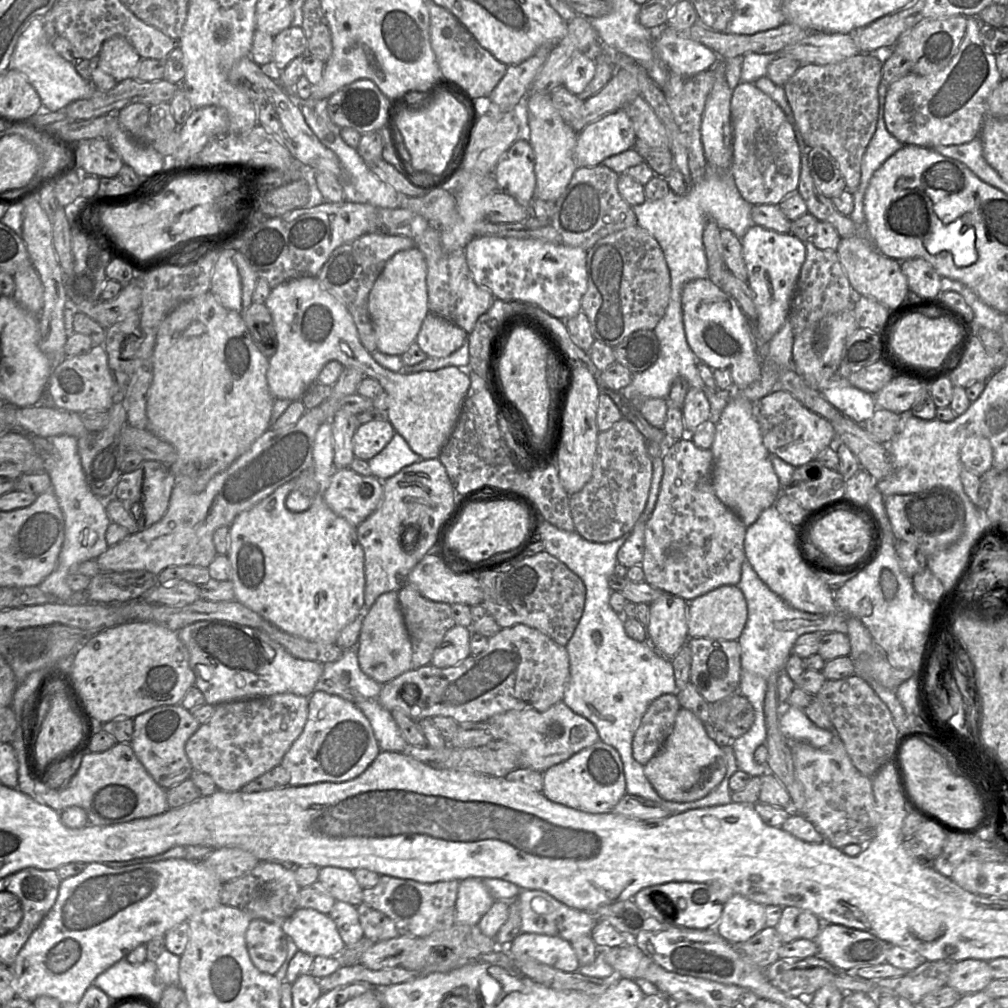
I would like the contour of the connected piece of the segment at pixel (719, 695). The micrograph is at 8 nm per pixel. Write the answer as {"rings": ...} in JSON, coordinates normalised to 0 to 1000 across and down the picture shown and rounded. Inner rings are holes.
{"rings":[[[684,633],[686,647],[685,678],[703,698],[732,687],[735,673],[734,641],[731,635]]]}

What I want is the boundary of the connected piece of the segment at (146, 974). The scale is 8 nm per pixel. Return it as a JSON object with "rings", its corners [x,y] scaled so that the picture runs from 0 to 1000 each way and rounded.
{"rings":[[[163,942],[154,953],[144,953],[140,957],[131,957],[124,950],[95,969],[92,976],[110,991],[126,985],[143,985],[159,997],[164,980],[178,975],[179,949]]]}

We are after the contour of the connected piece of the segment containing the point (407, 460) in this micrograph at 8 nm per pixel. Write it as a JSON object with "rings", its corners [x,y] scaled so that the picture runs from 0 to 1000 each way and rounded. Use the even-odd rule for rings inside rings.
{"rings":[[[394,429],[383,443],[365,456],[369,471],[376,476],[383,476],[400,463],[416,458],[419,454],[409,447],[403,437]]]}

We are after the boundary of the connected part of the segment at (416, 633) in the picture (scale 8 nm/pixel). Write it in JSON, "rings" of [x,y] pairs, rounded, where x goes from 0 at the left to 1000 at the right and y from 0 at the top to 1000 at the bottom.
{"rings":[[[404,578],[395,586],[395,596],[408,636],[409,664],[415,664],[428,658],[431,645],[443,626],[452,620],[448,611],[447,600],[428,596],[422,593],[408,579]]]}

